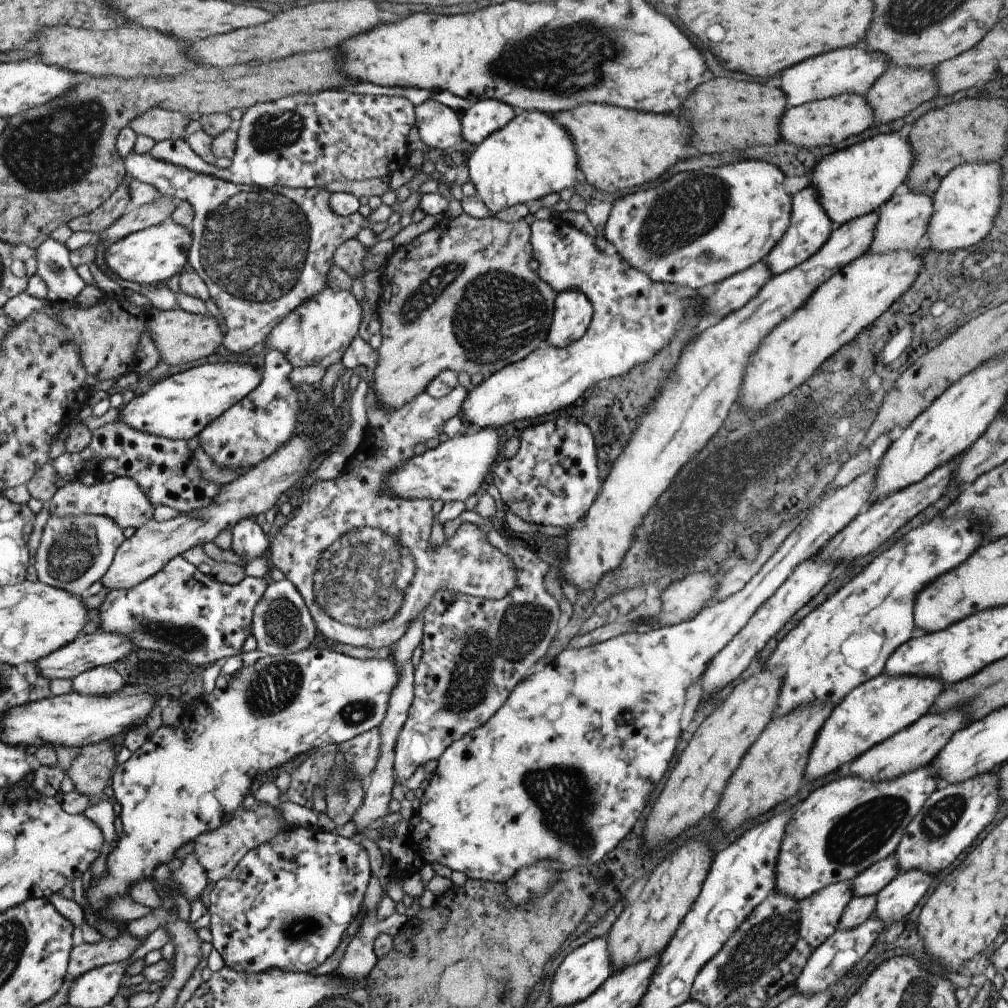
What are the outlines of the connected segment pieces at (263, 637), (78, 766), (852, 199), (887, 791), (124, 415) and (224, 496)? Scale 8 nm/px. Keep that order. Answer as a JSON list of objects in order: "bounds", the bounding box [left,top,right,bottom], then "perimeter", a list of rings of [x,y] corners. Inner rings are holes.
[{"bounds":[252,579,317,655],"perimeter":[[[288,579],[270,584],[256,603],[252,617],[252,632],[257,649],[268,655],[289,655],[303,651],[316,638],[317,626],[298,589]]]},{"bounds":[66,741,117,800],"perimeter":[[[100,741],[78,749],[78,756],[66,771],[75,784],[75,790],[92,800],[98,798],[98,795],[106,788],[106,782],[113,776],[113,770],[117,765],[117,752],[117,747],[112,741]]]},{"bounds":[808,132,915,227],"perimeter":[[[906,132],[879,134],[822,158],[809,172],[811,179],[808,186],[817,192],[819,203],[834,227],[839,227],[872,211],[876,212],[880,205],[887,203],[894,190],[905,182],[914,163],[915,155]]]},{"bounds":[775,766,947,900],"perimeter":[[[928,766],[891,781],[875,783],[860,777],[847,776],[816,789],[798,804],[798,808],[788,819],[775,866],[775,891],[804,900],[832,883],[851,882],[854,877],[875,862],[895,854],[906,827],[920,812],[926,799],[936,789],[947,785],[946,781],[935,776],[931,766]]]},{"bounds":[118,361,260,440],"perimeter":[[[230,361],[202,364],[165,377],[154,383],[147,392],[133,397],[125,405],[122,404],[118,408],[118,422],[157,437],[190,440],[199,435],[208,423],[248,396],[260,381],[260,370],[250,364],[234,364]]]},{"bounds":[100,435,320,589],"perimeter":[[[302,435],[292,436],[267,459],[246,470],[236,480],[224,485],[209,507],[198,509],[198,514],[202,516],[199,519],[184,514],[162,522],[150,519],[119,546],[111,567],[100,582],[110,589],[132,588],[160,572],[171,558],[181,555],[196,545],[213,541],[221,530],[232,530],[240,519],[255,518],[260,512],[266,513],[270,508],[275,508],[278,506],[280,494],[284,494],[298,480],[306,477],[304,473],[308,470],[310,462],[320,453],[315,440],[313,435],[312,438]]]}]

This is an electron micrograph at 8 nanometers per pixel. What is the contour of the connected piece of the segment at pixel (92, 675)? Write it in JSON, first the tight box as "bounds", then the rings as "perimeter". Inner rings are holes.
{"bounds":[70,665,127,697],"perimeter":[[[102,665],[72,679],[70,693],[109,697],[119,693],[127,684],[122,675],[110,665]]]}

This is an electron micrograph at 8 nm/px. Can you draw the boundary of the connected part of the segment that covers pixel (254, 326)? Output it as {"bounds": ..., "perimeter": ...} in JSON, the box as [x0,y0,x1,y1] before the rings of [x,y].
{"bounds":[123,152,400,350],"perimeter":[[[132,152],[123,161],[128,175],[153,186],[164,197],[188,201],[195,210],[189,228],[192,242],[187,261],[206,283],[210,299],[224,318],[227,333],[222,345],[227,350],[248,350],[260,342],[265,342],[270,331],[284,320],[287,314],[307,298],[328,287],[325,278],[328,278],[328,272],[332,270],[333,254],[343,242],[356,238],[363,228],[386,222],[394,211],[400,214],[397,206],[382,203],[370,216],[364,217],[360,213],[354,213],[341,217],[329,208],[328,199],[331,193],[323,188],[277,186],[262,189],[257,186],[239,185],[152,158],[148,153],[139,155]]]}

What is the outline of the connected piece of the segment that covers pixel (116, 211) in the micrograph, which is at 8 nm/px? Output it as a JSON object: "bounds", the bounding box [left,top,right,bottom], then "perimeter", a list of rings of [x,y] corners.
{"bounds":[67,176,130,236],"perimeter":[[[128,176],[118,185],[111,198],[96,207],[96,210],[90,214],[73,218],[67,224],[71,230],[90,231],[97,236],[126,214],[130,206],[130,190],[127,178]]]}

